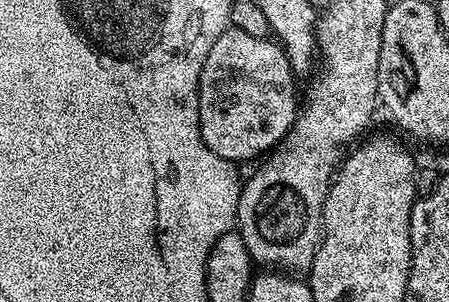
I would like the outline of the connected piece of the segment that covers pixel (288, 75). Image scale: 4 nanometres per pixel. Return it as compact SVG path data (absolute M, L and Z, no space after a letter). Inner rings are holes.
M228 26L221 34L221 38L217 38L217 42L213 42L213 50L209 50L209 58L205 58L205 66L201 66L201 74L199 75L199 125L205 146L209 146L209 150L213 150L213 154L232 162L251 160L254 156L260 155L259 157L262 157L264 154L270 153L282 141L290 128L295 125L297 115L295 80L297 80L297 73L289 66L289 58L285 54L282 44L271 38L253 38L253 34L245 34L245 30L237 30Z

